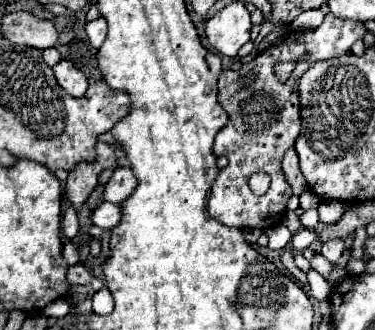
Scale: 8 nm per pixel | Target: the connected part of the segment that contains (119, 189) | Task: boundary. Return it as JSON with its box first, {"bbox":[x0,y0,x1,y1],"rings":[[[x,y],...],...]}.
{"bbox":[104,167,136,205],"rings":[[[120,167],[114,171],[112,179],[108,181],[108,185],[104,189],[104,199],[120,205],[122,201],[126,201],[134,193],[134,189],[136,189],[136,177],[134,177],[132,169]]]}

